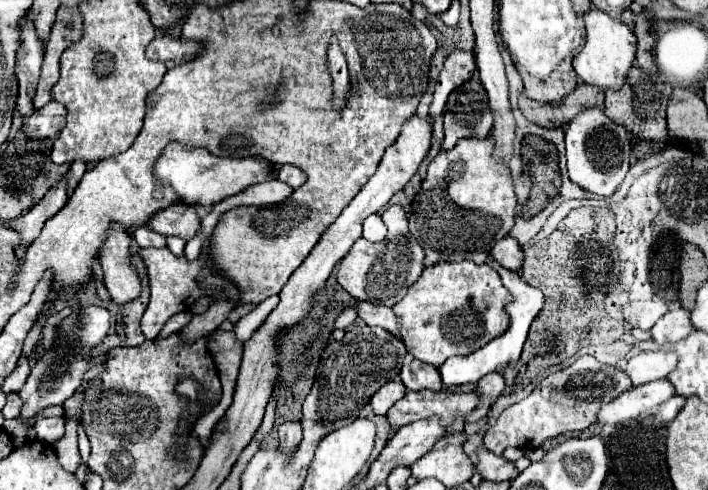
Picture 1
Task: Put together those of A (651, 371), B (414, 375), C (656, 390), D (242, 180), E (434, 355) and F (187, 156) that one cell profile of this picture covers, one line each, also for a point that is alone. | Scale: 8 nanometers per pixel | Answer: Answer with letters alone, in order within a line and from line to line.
A
B
C
D F
E

